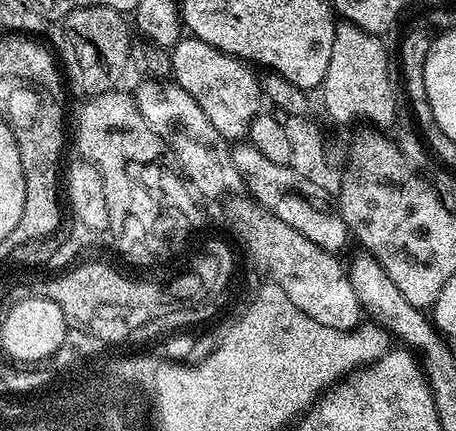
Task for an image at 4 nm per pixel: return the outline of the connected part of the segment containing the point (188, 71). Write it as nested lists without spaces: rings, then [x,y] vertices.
[[[195,37],[181,38],[180,42],[171,48],[170,54],[171,78],[176,86],[186,89],[186,93],[190,93],[190,97],[198,101],[202,113],[206,113],[206,118],[210,120],[210,125],[214,125],[214,129],[218,129],[224,139],[243,140],[250,125],[262,111],[260,80],[256,73],[253,74],[248,69],[249,64]]]

